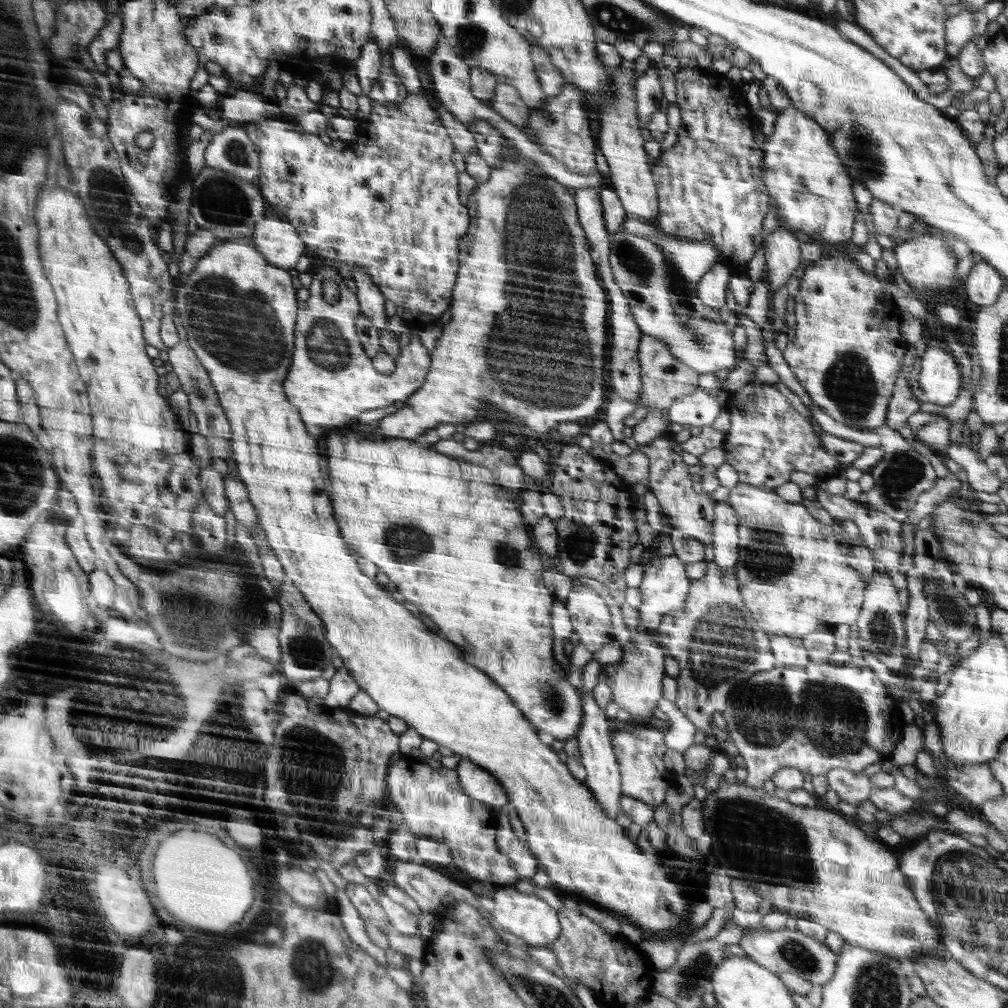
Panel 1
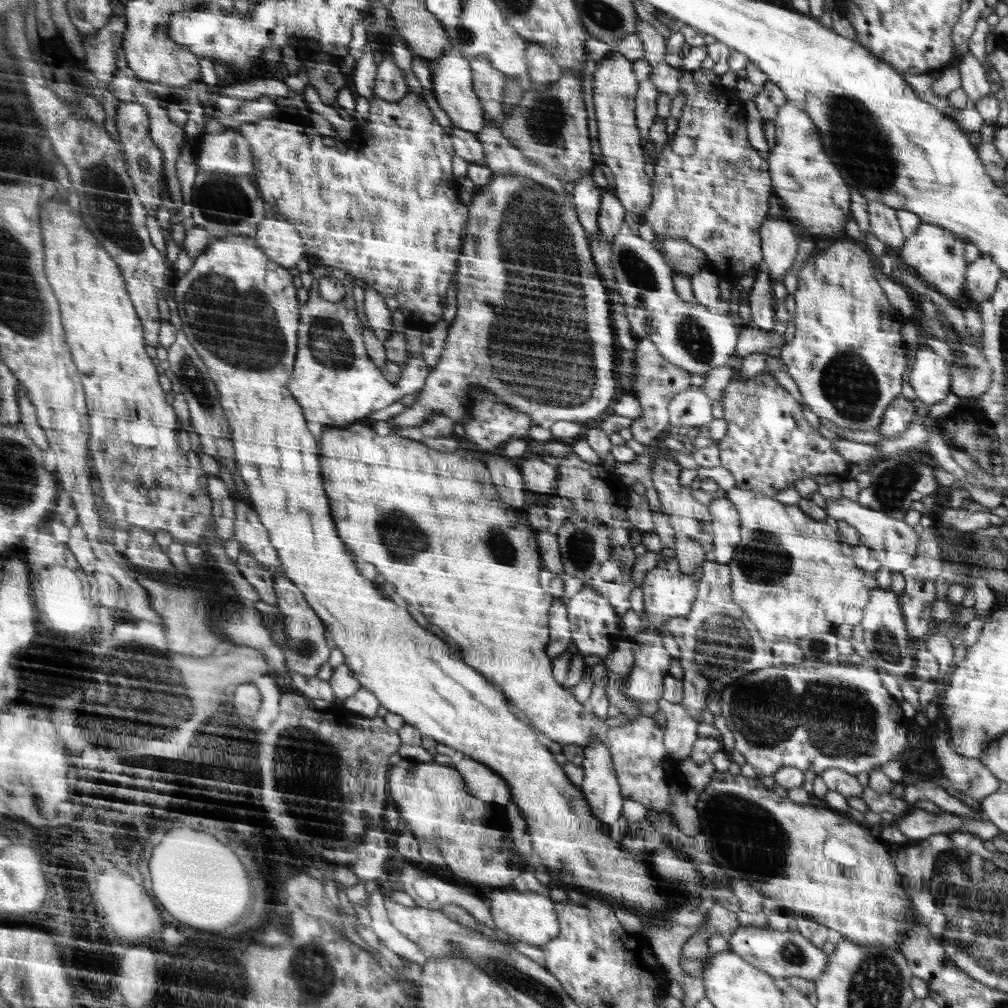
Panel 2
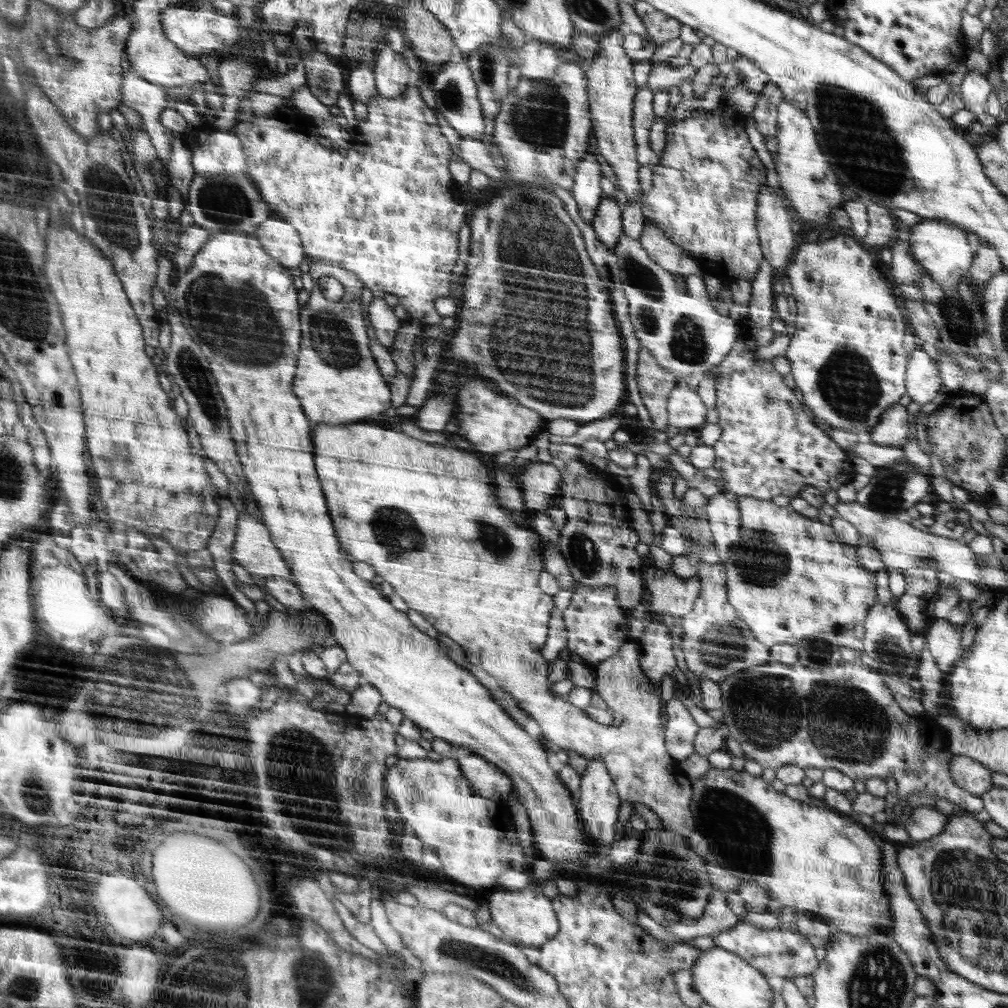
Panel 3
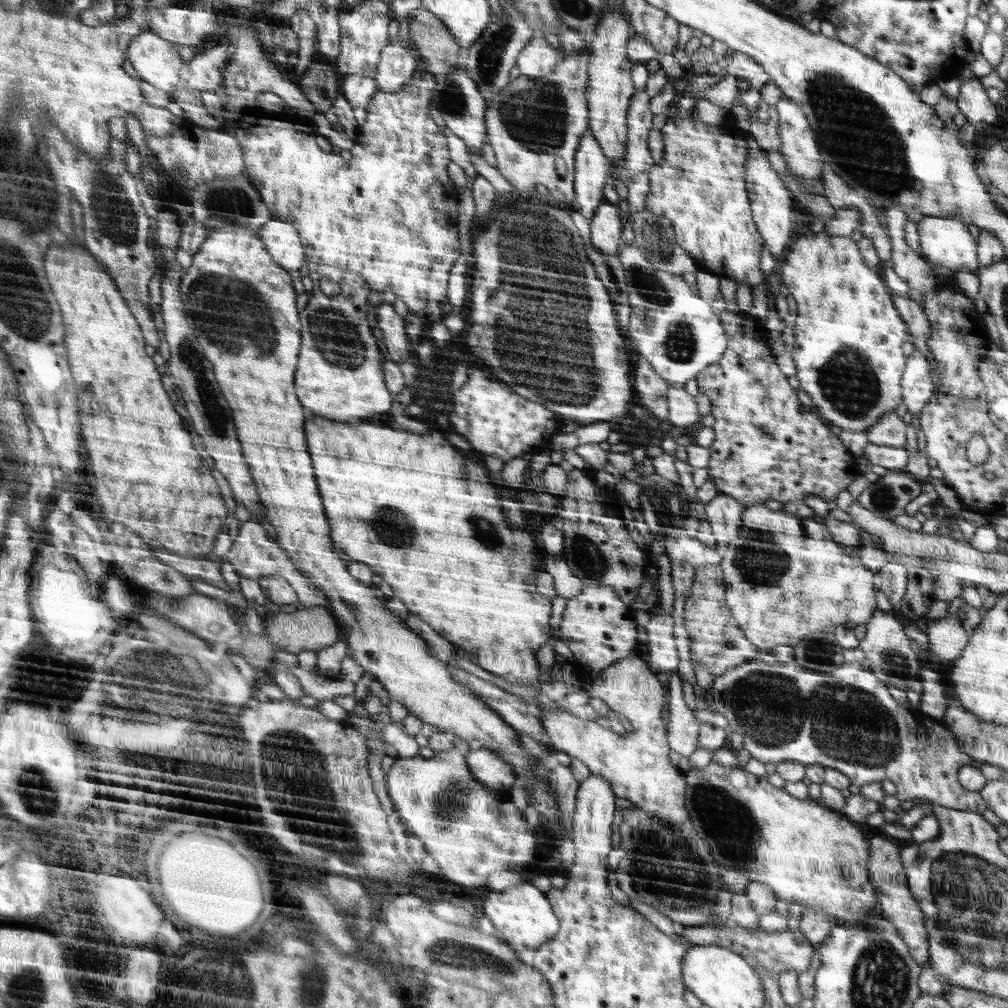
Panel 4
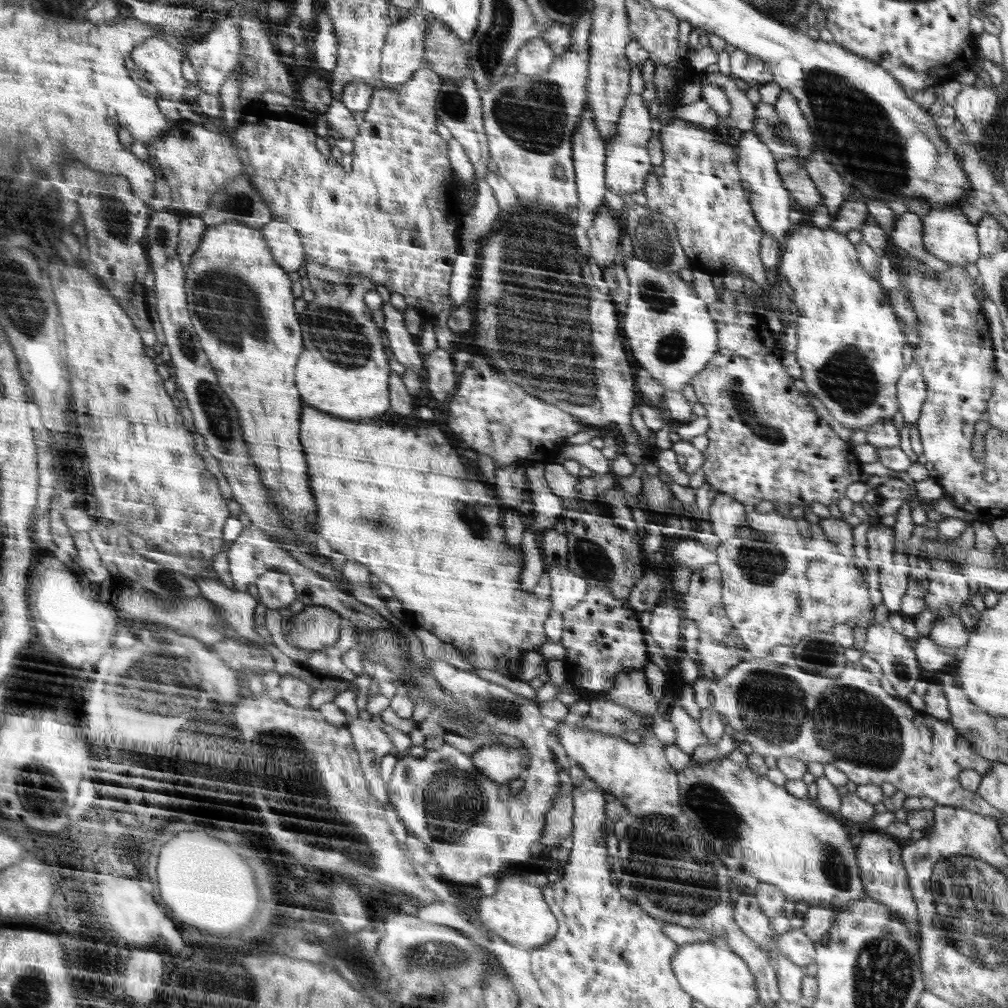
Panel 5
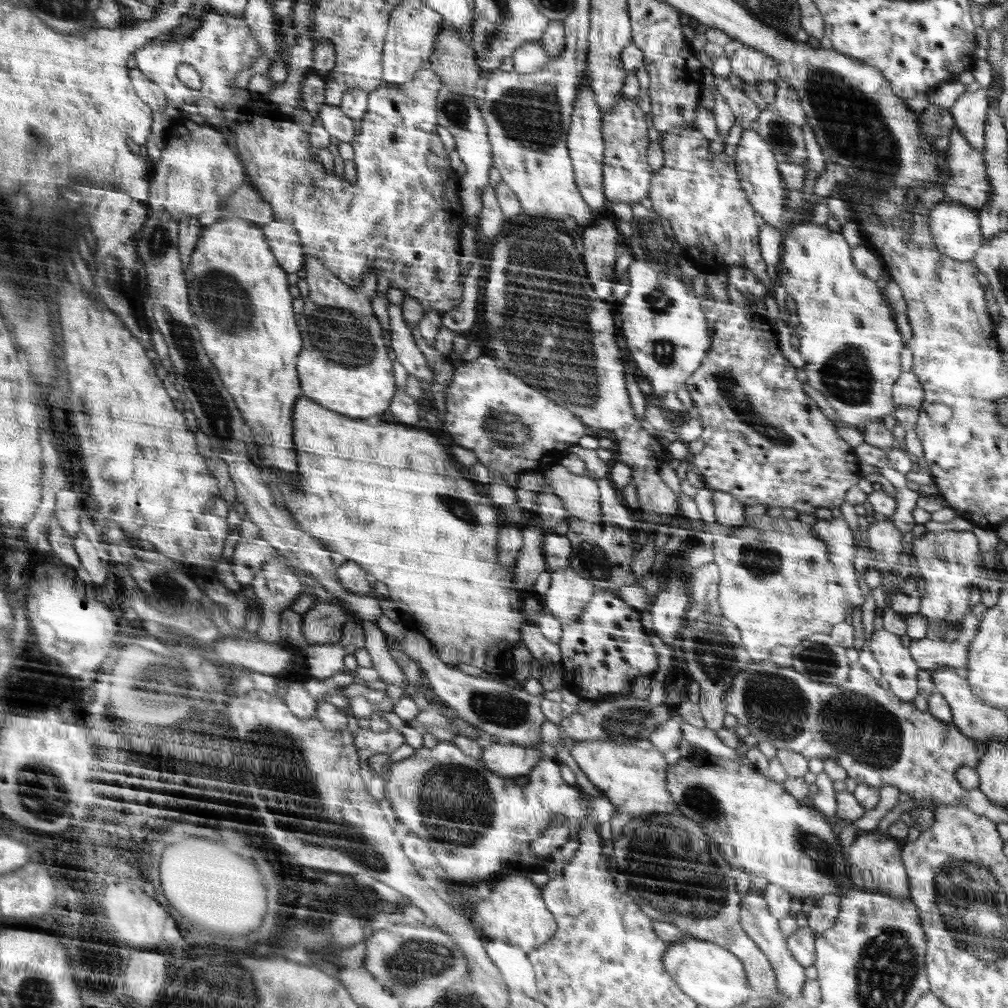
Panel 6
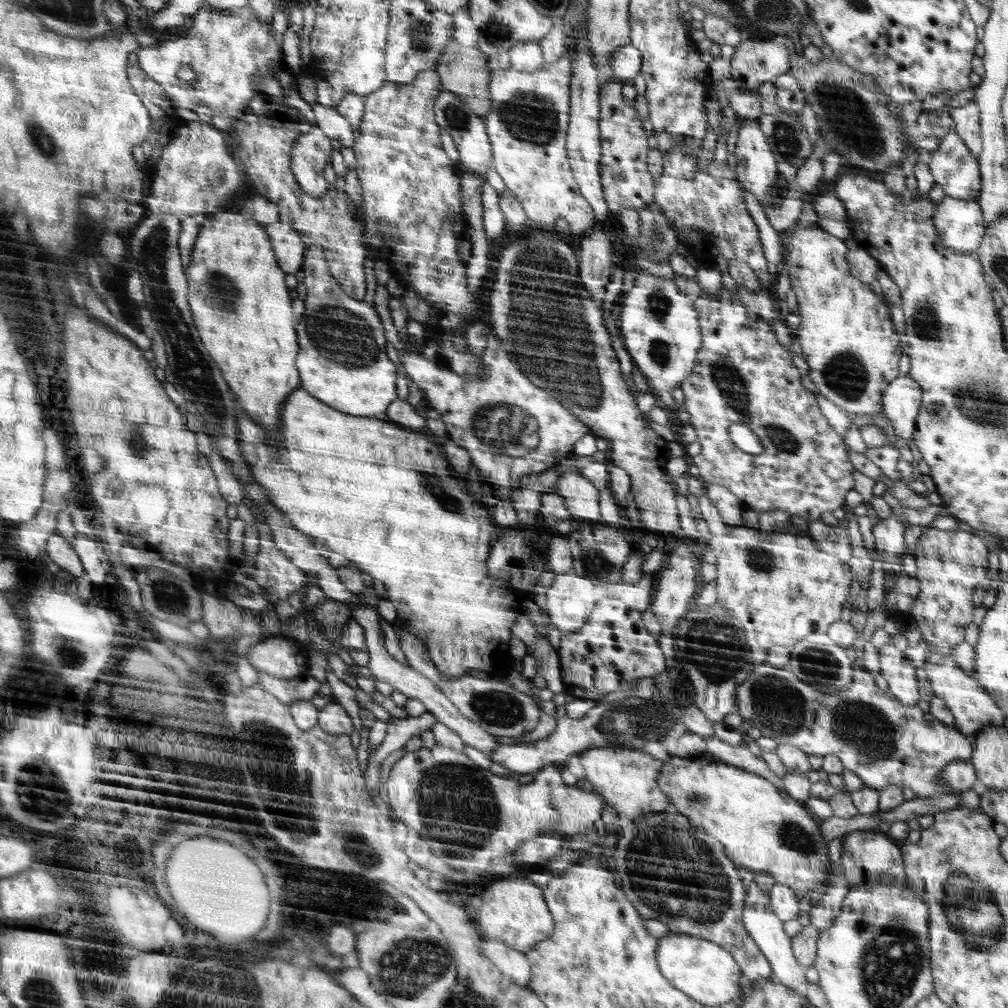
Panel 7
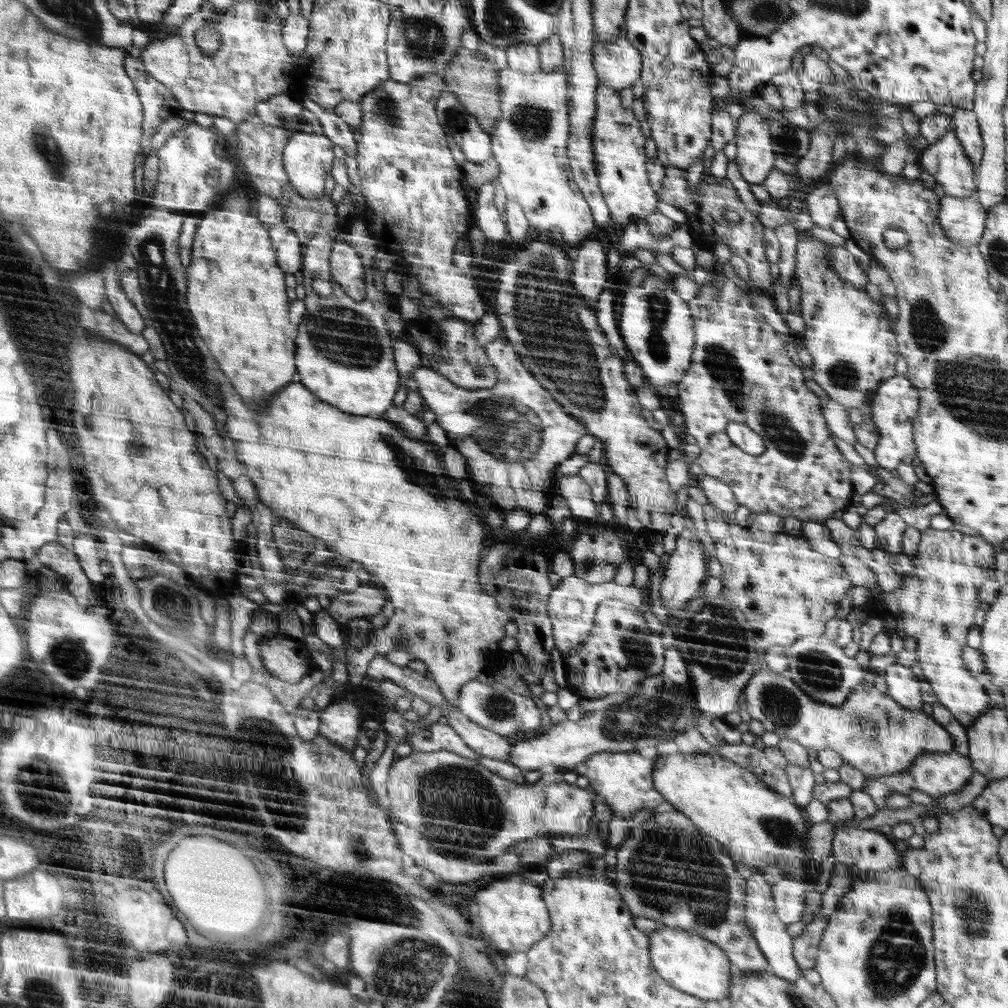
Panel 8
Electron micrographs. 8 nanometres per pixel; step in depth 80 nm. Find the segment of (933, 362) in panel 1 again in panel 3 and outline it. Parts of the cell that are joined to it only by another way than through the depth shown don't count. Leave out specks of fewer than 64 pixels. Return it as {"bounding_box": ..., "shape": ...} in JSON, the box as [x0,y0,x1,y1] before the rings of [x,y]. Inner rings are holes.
{"bounding_box":[907,348,940,405],"shape":[[[922,348],[916,349],[907,372],[907,391],[912,402],[924,405],[940,393],[940,368]]]}

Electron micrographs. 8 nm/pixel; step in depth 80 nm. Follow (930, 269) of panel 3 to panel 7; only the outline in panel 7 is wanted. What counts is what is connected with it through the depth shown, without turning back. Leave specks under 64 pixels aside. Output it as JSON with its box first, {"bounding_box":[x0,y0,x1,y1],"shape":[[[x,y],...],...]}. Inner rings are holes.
{"bounding_box":[934,197,986,254],"shape":[[[944,197],[942,202],[935,205],[934,222],[939,239],[956,254],[974,253],[986,236],[979,201]]]}

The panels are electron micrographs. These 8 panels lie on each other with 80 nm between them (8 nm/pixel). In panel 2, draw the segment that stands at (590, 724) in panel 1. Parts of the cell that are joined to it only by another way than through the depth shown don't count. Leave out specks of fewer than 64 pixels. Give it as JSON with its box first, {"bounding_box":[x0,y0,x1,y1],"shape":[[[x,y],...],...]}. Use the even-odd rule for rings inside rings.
{"bounding_box":[581,737,622,828],"shape":[[[594,737],[591,744],[584,748],[583,781],[581,790],[586,795],[591,814],[599,818],[607,828],[617,824],[622,814],[622,802],[620,796],[621,786],[618,786],[615,764],[612,763],[612,755],[608,747]]]}

